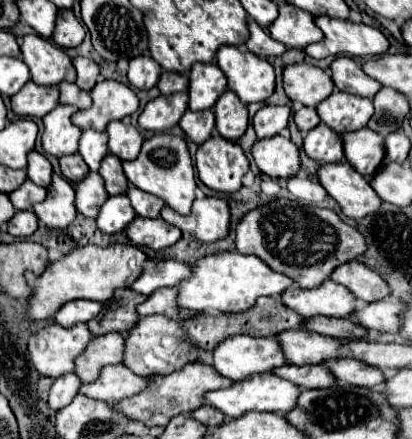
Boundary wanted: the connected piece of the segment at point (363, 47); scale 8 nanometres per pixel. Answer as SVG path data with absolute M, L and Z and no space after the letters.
M315 17L317 27L325 33L321 43L311 43L305 47L305 53L313 59L325 59L329 55L381 55L389 49L387 37L369 25L349 23L333 17Z

